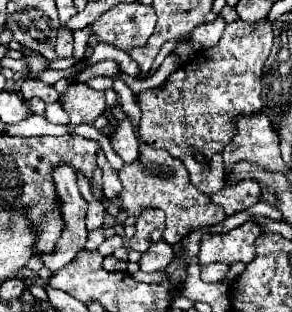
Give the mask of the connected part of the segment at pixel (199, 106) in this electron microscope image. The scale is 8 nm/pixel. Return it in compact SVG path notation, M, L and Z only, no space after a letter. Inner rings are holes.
M236 20L226 24L224 36L214 48L196 52L174 74L170 74L164 88L146 90L138 96L142 110L138 138L152 148L162 148L170 156L180 158L190 172L192 184L200 192L208 196L220 192L226 178L222 150L236 132L232 118L240 114L256 114L262 110L260 80L270 50L272 26L268 20L260 20L256 24ZM196 150L202 152L206 160L210 160L212 168L202 166L192 156Z

